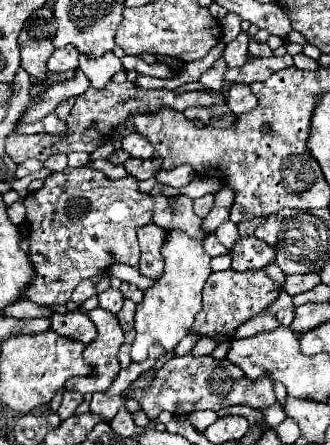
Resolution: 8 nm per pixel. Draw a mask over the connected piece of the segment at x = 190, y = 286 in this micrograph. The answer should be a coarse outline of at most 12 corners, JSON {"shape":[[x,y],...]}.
{"shape":[[167,229],[165,269],[135,309],[131,357],[173,357],[211,275],[203,241]]}

